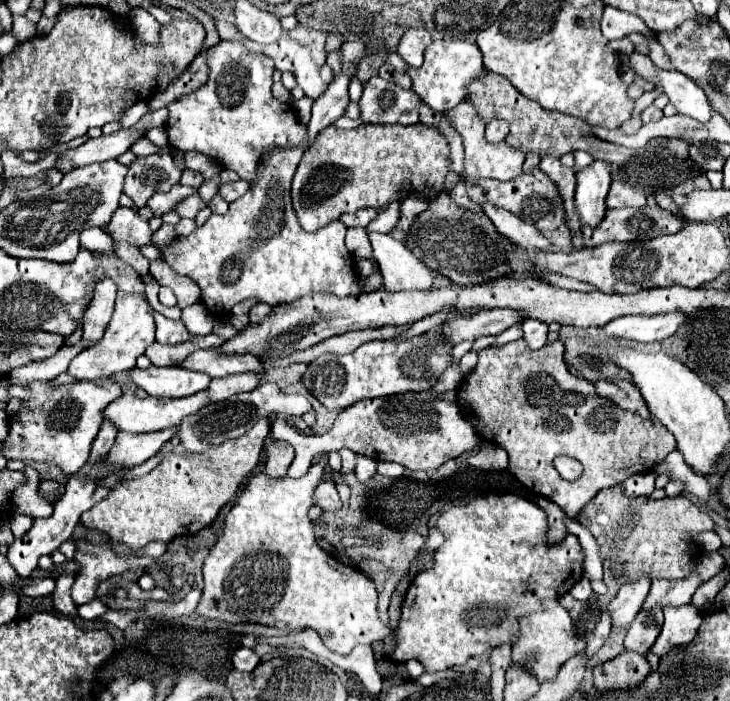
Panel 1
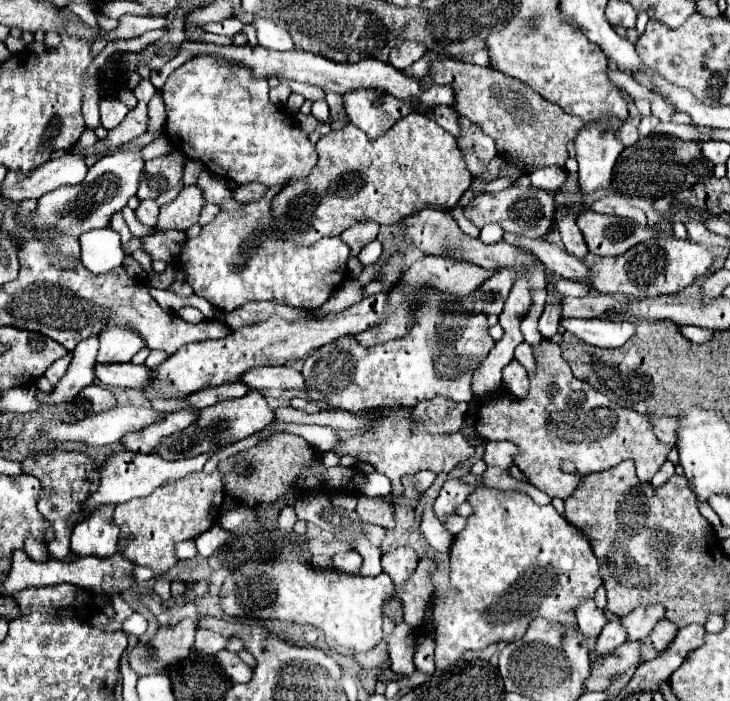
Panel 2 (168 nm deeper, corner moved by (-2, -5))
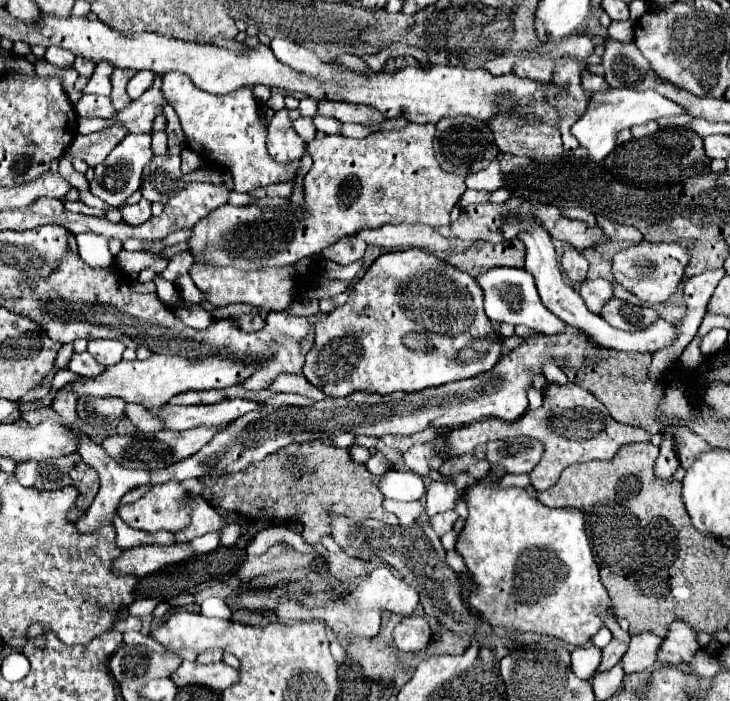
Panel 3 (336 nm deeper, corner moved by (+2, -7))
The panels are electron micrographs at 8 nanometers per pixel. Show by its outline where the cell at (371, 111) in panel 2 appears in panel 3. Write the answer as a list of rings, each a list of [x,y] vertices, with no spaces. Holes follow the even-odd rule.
[[[321,100],[319,102],[319,114],[333,116],[339,122],[355,122],[355,124],[371,126],[373,130],[379,130],[383,126],[383,122],[387,120],[385,114],[375,110],[373,106],[349,104],[349,102],[333,102],[333,100]]]

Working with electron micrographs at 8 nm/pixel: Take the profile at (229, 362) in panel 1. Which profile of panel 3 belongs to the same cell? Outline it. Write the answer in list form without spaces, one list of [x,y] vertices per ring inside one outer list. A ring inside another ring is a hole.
[[[279,374],[279,378],[275,378],[273,382],[269,382],[267,390],[279,394],[279,392],[289,392],[289,394],[301,394],[307,396],[311,400],[323,400],[323,392],[317,390],[313,384],[309,384],[305,380],[305,376],[301,374]]]

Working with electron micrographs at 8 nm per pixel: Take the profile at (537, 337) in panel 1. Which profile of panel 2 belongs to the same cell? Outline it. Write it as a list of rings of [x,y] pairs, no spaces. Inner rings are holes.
[[[551,282],[547,284],[547,302],[545,302],[545,310],[539,318],[539,332],[543,338],[551,338],[557,328],[559,328],[559,318],[561,318],[561,296],[557,296],[553,292]]]

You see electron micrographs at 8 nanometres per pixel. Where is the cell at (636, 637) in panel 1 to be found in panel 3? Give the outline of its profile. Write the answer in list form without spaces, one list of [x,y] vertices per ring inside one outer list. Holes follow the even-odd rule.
[[[677,620],[669,626],[669,632],[657,650],[657,662],[663,662],[663,664],[689,662],[697,650],[699,650],[699,644],[695,640],[695,632],[691,630],[691,626]]]

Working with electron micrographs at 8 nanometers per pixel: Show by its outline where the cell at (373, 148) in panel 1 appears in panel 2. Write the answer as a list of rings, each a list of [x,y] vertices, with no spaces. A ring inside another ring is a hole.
[[[417,112],[397,120],[395,126],[377,140],[369,140],[363,130],[355,128],[353,124],[345,124],[341,130],[321,136],[315,144],[315,150],[319,154],[319,162],[311,176],[293,180],[271,202],[271,214],[275,216],[275,228],[279,236],[299,246],[311,246],[325,236],[339,236],[353,224],[367,220],[389,226],[423,208],[451,210],[473,182],[473,176],[467,170],[461,152],[457,150],[455,138],[435,120]]]

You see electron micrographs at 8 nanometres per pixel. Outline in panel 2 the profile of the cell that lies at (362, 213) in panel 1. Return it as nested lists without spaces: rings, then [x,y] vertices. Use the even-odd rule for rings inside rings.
[[[375,222],[357,224],[353,228],[347,228],[347,232],[343,232],[341,238],[351,248],[351,256],[357,256],[365,244],[369,244],[377,238],[377,232],[379,232],[379,226]]]

